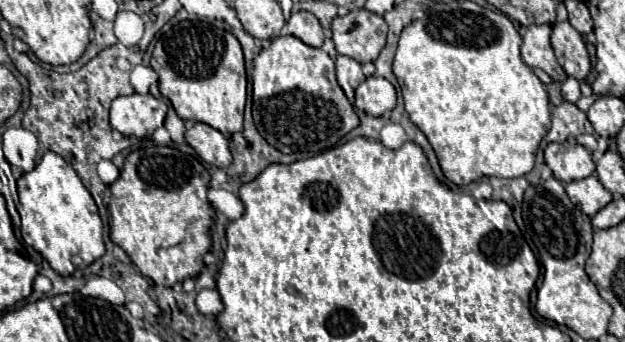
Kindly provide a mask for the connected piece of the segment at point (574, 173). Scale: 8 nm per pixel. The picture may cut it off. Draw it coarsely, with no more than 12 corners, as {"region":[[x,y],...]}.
{"region":[[574,138],[548,144],[544,160],[564,184],[596,168]]}

